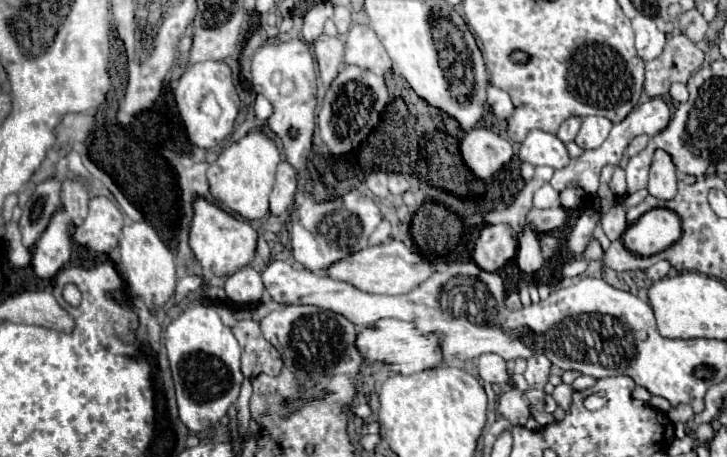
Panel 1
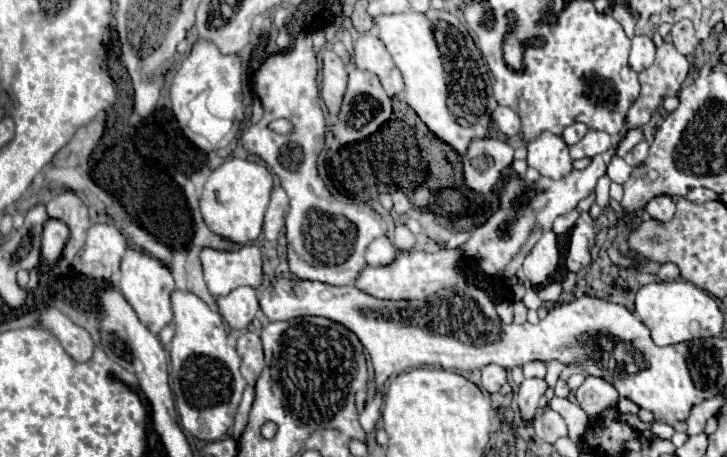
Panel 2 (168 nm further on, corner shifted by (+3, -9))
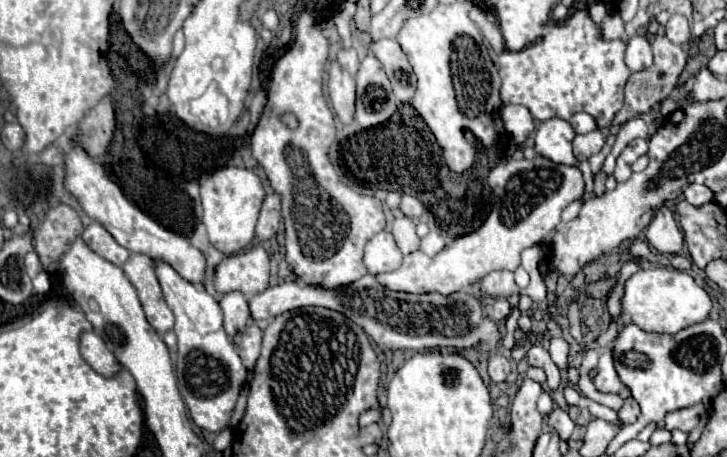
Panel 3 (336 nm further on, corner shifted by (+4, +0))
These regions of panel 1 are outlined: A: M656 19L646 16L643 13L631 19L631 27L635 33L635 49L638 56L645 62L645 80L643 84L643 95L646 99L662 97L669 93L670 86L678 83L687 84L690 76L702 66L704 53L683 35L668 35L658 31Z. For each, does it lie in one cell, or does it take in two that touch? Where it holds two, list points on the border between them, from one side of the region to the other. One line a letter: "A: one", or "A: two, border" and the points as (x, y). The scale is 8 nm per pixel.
A: two, border (668, 35), (661, 52), (645, 62)

